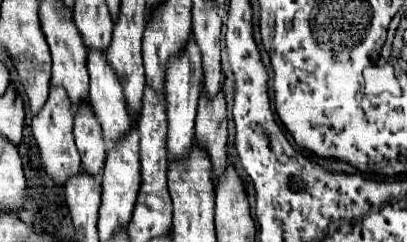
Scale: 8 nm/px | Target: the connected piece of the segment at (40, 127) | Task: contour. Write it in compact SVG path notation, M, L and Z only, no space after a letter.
M53 87L49 91L45 105L33 117L33 135L41 149L43 167L55 183L65 183L71 175L79 173L81 161L79 161L79 151L73 141L73 103L67 97L67 91L63 87Z

